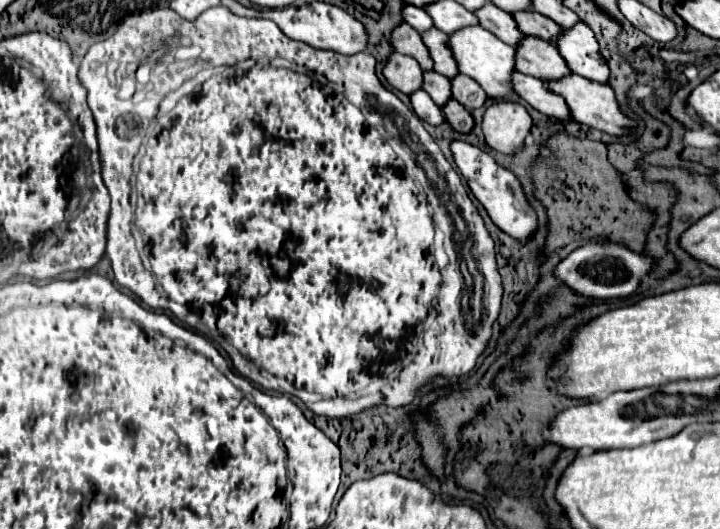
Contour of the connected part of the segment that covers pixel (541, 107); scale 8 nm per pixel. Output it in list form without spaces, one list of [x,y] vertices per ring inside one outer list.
[[[515,72],[513,90],[541,114],[545,114],[549,118],[557,118],[557,120],[571,120],[571,112],[569,112],[565,100],[561,96],[557,96],[555,92],[551,92],[549,88],[545,88],[545,84],[541,80]]]

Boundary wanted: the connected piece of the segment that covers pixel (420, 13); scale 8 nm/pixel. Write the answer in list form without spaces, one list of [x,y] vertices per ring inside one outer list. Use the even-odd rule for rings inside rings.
[[[405,6],[403,8],[403,20],[407,24],[411,24],[417,32],[427,32],[433,28],[433,20],[429,18],[429,14],[417,6]]]

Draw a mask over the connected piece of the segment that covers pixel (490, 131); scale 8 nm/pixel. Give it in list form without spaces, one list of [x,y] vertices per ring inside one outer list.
[[[493,104],[483,116],[483,134],[487,146],[513,156],[521,152],[525,138],[531,134],[531,116],[521,104]]]

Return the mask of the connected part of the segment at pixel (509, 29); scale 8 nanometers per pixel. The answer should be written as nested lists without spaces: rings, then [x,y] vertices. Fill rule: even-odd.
[[[485,4],[485,8],[481,8],[481,12],[475,12],[479,18],[479,24],[493,32],[499,40],[503,40],[505,44],[519,48],[521,40],[525,38],[525,34],[521,34],[517,22],[513,20],[513,16],[509,12],[503,12],[501,8],[497,8],[495,4]]]

